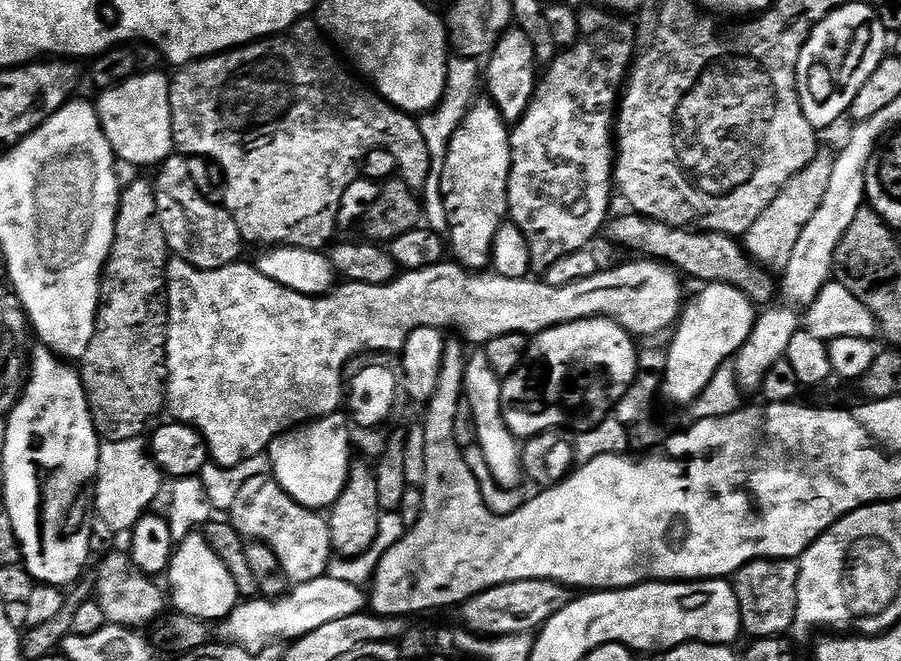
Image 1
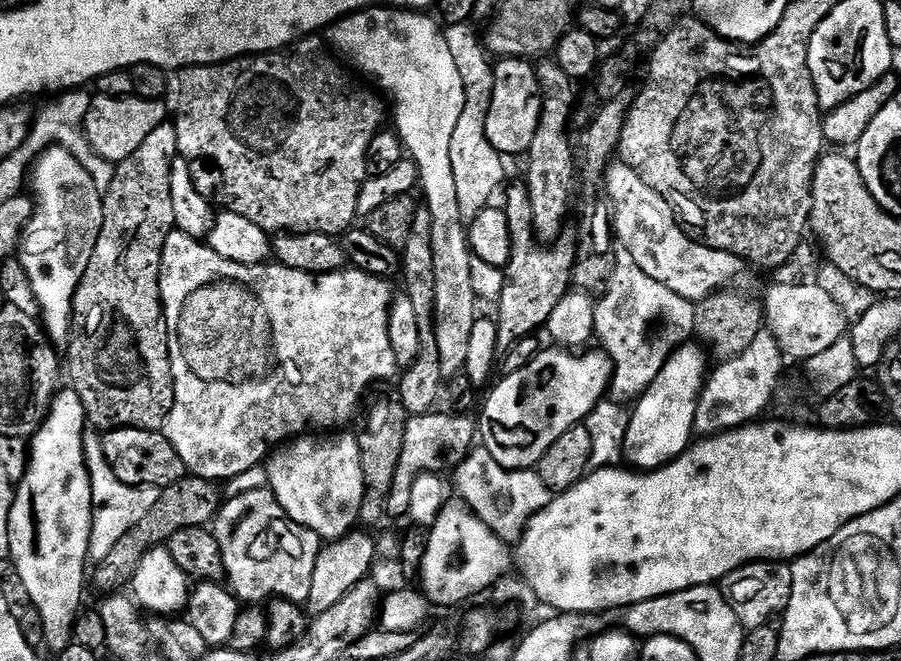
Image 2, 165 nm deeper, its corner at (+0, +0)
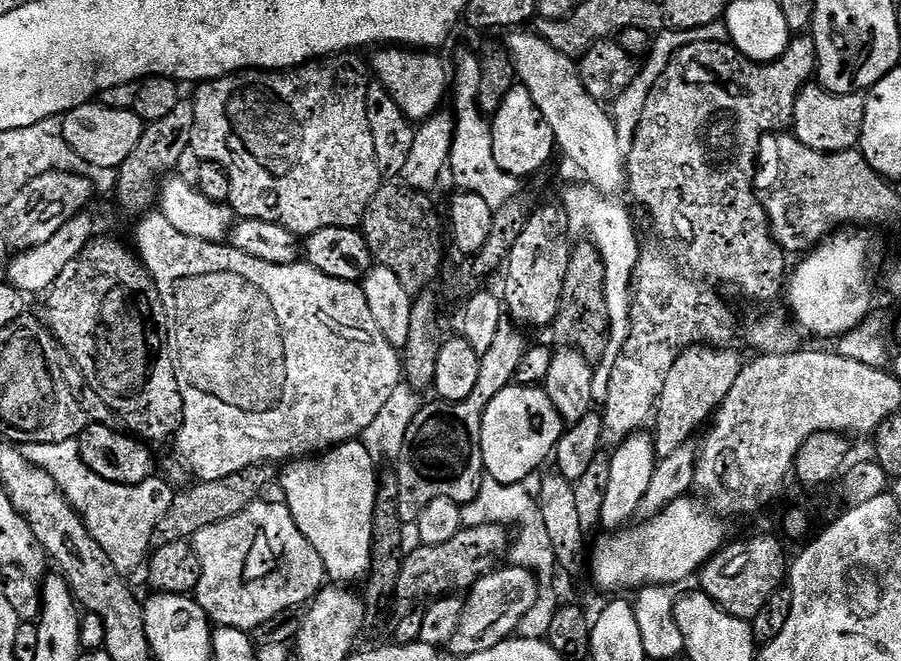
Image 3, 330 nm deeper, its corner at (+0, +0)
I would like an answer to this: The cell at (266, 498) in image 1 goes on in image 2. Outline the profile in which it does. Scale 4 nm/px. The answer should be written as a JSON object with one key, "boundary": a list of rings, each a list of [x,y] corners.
{"boundary":[[[252,486],[240,497],[223,501],[214,519],[214,531],[222,550],[226,584],[245,605],[263,605],[279,598],[304,606],[310,598],[314,562],[318,562],[322,541],[317,532],[294,522],[276,496],[267,487]]]}

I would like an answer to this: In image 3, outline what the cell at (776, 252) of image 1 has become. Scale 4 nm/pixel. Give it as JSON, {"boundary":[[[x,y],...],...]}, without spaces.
{"boundary":[[[695,344],[693,348],[680,353],[674,366],[670,366],[670,374],[666,374],[666,386],[662,386],[662,394],[656,399],[654,413],[654,443],[660,460],[670,458],[674,450],[689,443],[693,439],[692,435],[715,417],[717,408],[726,394],[730,394],[734,382],[738,382],[738,374],[745,366],[745,361],[740,360],[734,349],[732,346]]]}

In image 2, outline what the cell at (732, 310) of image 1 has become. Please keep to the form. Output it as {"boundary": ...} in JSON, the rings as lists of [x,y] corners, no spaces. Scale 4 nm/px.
{"boundary":[[[684,342],[680,349],[673,351],[662,366],[661,373],[652,385],[635,401],[629,418],[629,429],[626,430],[623,459],[636,470],[655,470],[662,468],[672,460],[687,452],[694,440],[696,427],[696,411],[700,402],[700,394],[704,391],[706,377],[710,372],[709,357],[705,349],[696,342]]]}

